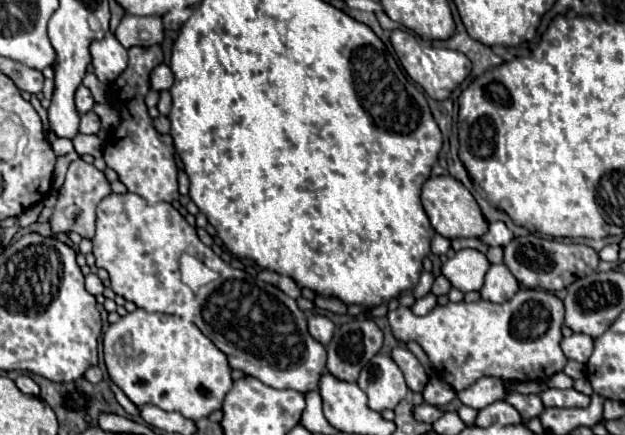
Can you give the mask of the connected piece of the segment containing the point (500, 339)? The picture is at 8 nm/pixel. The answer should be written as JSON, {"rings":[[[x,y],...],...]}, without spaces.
{"rings":[[[519,289],[515,297],[507,299],[505,303],[489,303],[489,301],[475,301],[475,303],[447,303],[445,307],[437,305],[429,315],[417,317],[411,313],[409,307],[399,305],[397,309],[389,311],[389,325],[393,335],[407,343],[417,341],[423,351],[427,353],[429,361],[433,363],[439,377],[443,377],[455,391],[467,389],[481,377],[503,377],[511,381],[547,381],[551,375],[563,371],[567,357],[563,355],[561,343],[561,325],[563,325],[563,301],[549,291],[535,291],[535,289]]]}

